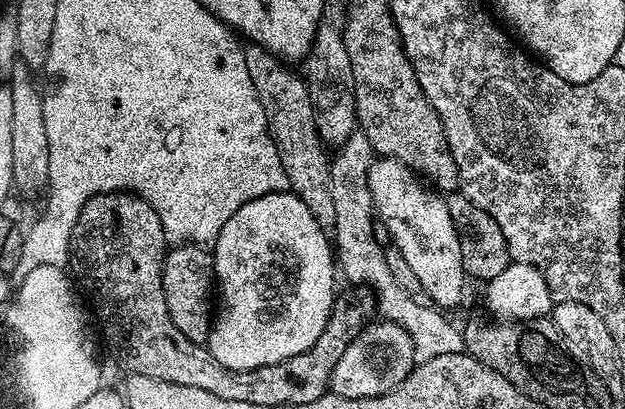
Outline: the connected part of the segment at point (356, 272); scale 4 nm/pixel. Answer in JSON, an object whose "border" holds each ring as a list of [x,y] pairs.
{"border":[[[368,140],[358,146],[343,146],[333,155],[330,164],[332,176],[332,200],[336,207],[334,221],[333,245],[336,247],[336,262],[340,267],[340,274],[351,282],[354,288],[369,288],[376,295],[376,310],[385,321],[395,322],[407,332],[414,345],[415,359],[427,362],[432,356],[461,355],[466,349],[466,342],[462,339],[462,330],[454,327],[445,318],[443,311],[430,306],[416,304],[416,300],[408,297],[392,280],[392,268],[388,268],[386,251],[383,243],[378,243],[374,235],[376,226],[376,211],[372,200],[372,188],[368,184],[370,165],[376,157],[372,148],[366,150]]]}

